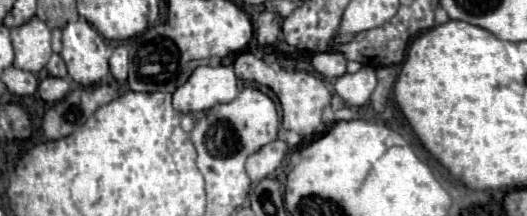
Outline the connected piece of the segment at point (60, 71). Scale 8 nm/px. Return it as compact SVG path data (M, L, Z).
M52 54L50 62L46 64L46 72L48 72L48 76L56 76L56 78L66 78L68 76L66 66L64 66L60 54Z

